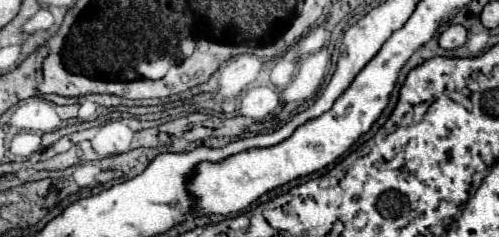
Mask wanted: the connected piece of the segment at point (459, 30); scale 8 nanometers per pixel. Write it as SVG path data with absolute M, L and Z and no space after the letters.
M450 25L442 35L440 35L440 47L442 49L456 49L466 43L466 29L462 25Z

